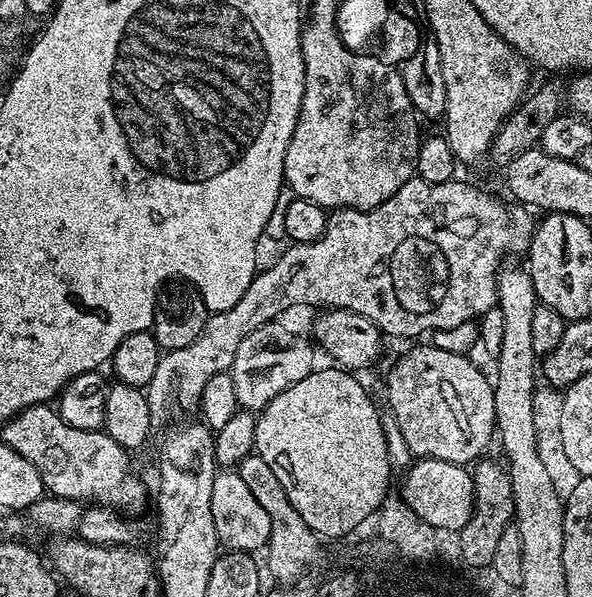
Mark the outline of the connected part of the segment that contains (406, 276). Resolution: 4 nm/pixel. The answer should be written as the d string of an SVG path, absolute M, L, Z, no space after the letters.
M414 177L407 180L391 197L387 197L387 201L383 201L383 205L373 207L369 211L360 211L354 207L338 207L330 210L328 212L329 220L323 229L323 237L319 237L319 241L286 246L286 251L266 271L265 268L258 270L257 274L253 276L251 285L247 285L247 293L243 293L243 297L239 297L239 301L235 301L235 305L231 305L231 309L223 309L210 314L208 321L205 322L203 329L199 332L199 337L195 337L195 341L191 341L191 345L187 345L183 349L166 351L162 354L159 365L155 365L155 377L151 377L145 391L154 424L161 425L161 423L167 422L172 415L179 414L180 411L196 412L201 405L203 385L207 385L207 381L211 381L211 377L215 377L215 373L223 373L233 368L235 349L239 349L243 337L247 337L247 333L255 333L255 329L259 329L264 323L269 323L273 319L280 319L290 309L305 309L301 307L347 309L351 313L359 313L370 319L386 336L421 335L424 331L432 333L437 330L451 330L455 326L480 320L481 316L488 310L497 306L497 277L506 262L506 260L504 261L505 255L517 255L520 251L521 254L528 252L529 243L533 239L535 230L535 219L529 216L532 214L524 206L513 205L513 208L509 208L507 204L500 203L495 196L488 195L487 192L480 191L479 188L472 187L469 183L460 183L459 180L460 178L454 177L448 179L446 183L428 183Z

